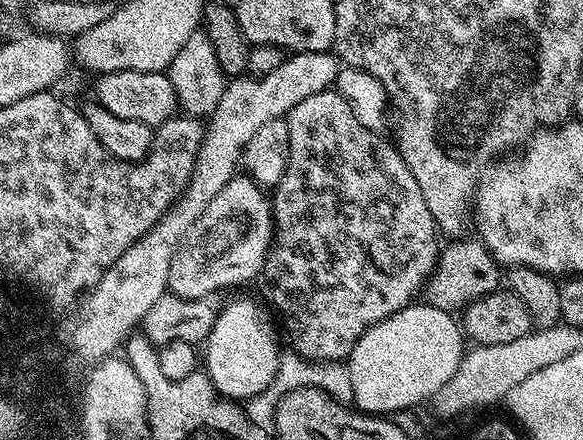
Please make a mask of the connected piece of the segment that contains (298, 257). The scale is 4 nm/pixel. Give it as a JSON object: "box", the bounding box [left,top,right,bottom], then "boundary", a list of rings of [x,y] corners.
{"box":[263,89,439,364],"boundary":[[[328,89],[323,92],[315,92],[289,111],[287,122],[289,125],[289,165],[285,168],[285,176],[277,182],[271,195],[275,246],[270,250],[269,258],[263,268],[263,275],[264,278],[269,279],[275,278],[277,271],[282,271],[286,275],[286,279],[279,280],[277,288],[273,291],[273,303],[281,311],[289,310],[289,316],[285,319],[285,327],[289,330],[290,341],[293,342],[292,350],[302,359],[312,361],[314,364],[336,364],[338,361],[349,359],[353,347],[369,327],[403,310],[418,298],[433,268],[437,266],[439,232],[437,224],[431,217],[431,209],[427,209],[427,201],[423,201],[419,181],[415,181],[411,169],[405,163],[405,156],[396,146],[392,147],[387,140],[381,139],[385,137],[378,132],[364,127],[355,117],[351,105],[342,97],[340,91]]]}

